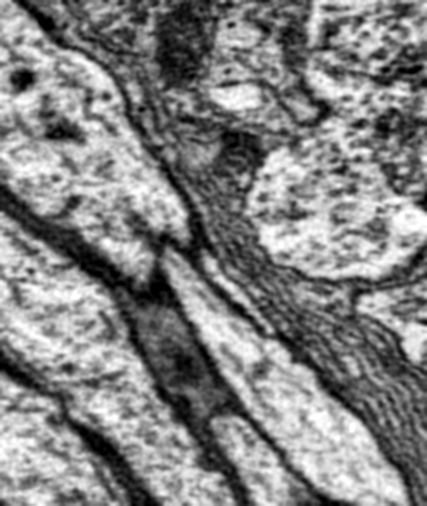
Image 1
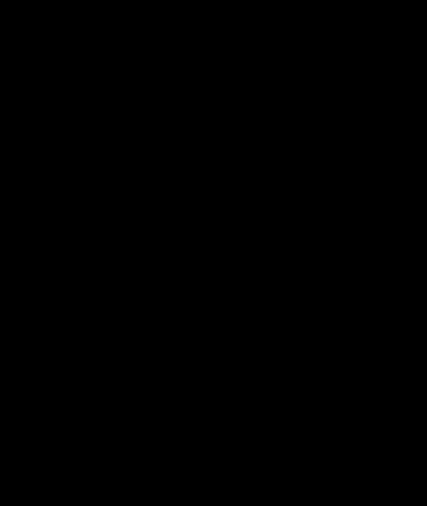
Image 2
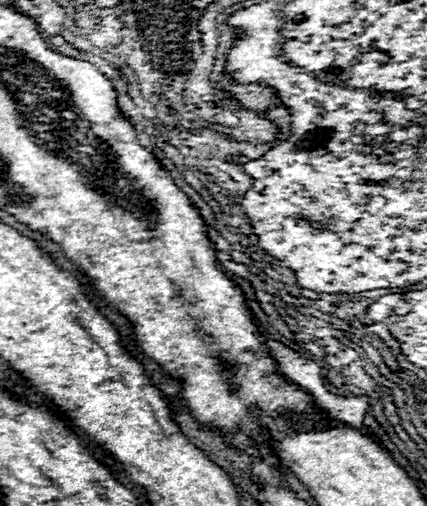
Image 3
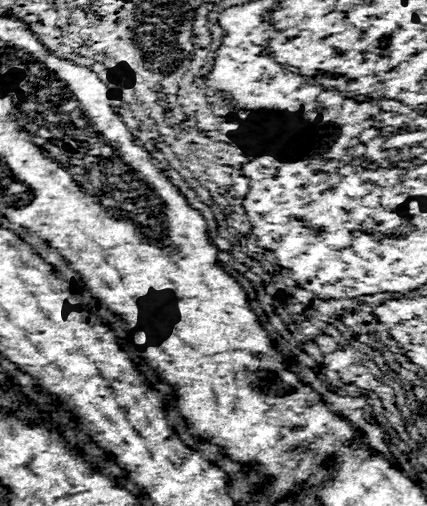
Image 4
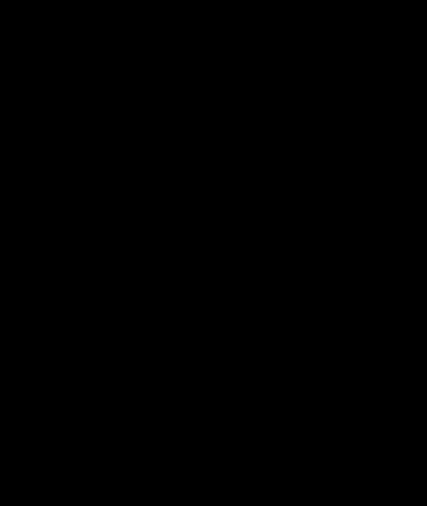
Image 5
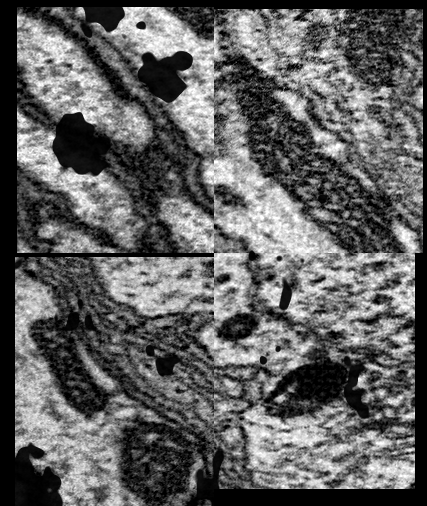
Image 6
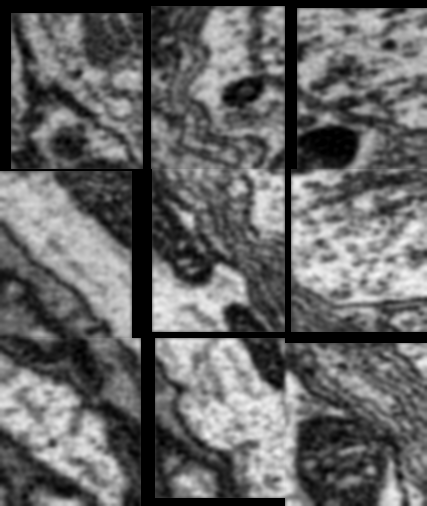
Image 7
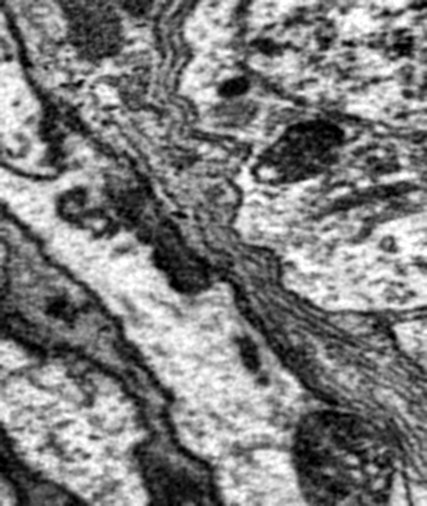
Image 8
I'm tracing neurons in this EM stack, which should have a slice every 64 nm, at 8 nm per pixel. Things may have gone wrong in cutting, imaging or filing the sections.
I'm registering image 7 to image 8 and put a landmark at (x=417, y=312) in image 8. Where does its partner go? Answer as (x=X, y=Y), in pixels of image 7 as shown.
(x=422, y=306)

